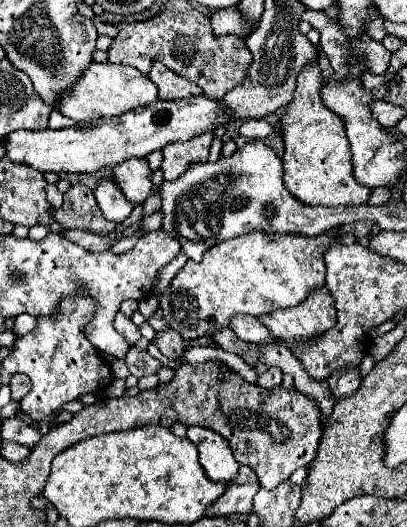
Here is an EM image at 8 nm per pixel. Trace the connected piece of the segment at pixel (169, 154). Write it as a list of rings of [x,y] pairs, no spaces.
[[[213,131],[209,135],[197,135],[197,139],[189,139],[189,143],[171,143],[163,149],[163,179],[175,181],[185,169],[193,163],[205,163],[209,157],[209,147],[213,141]]]

